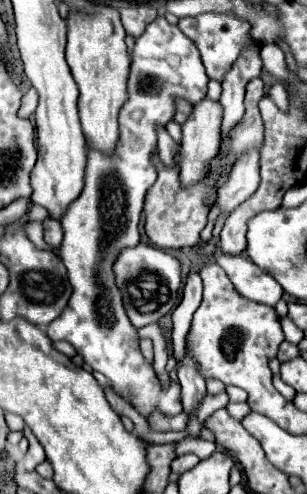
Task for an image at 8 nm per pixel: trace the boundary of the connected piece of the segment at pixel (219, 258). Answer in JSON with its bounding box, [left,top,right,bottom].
[212,252,282,306]

